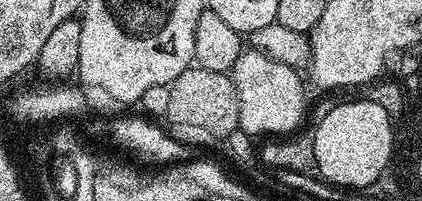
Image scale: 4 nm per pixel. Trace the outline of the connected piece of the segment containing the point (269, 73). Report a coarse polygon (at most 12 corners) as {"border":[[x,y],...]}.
{"border":[[247,48],[229,73],[240,130],[287,136],[303,122],[296,67]]}

